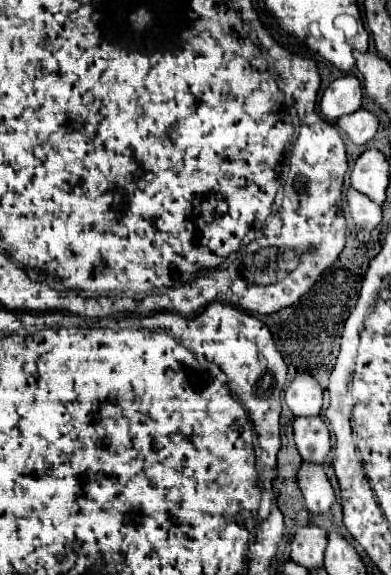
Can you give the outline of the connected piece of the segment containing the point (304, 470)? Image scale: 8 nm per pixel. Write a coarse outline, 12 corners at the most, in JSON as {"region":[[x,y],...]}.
{"region":[[304,462],[298,486],[314,516],[336,500],[322,466]]}

